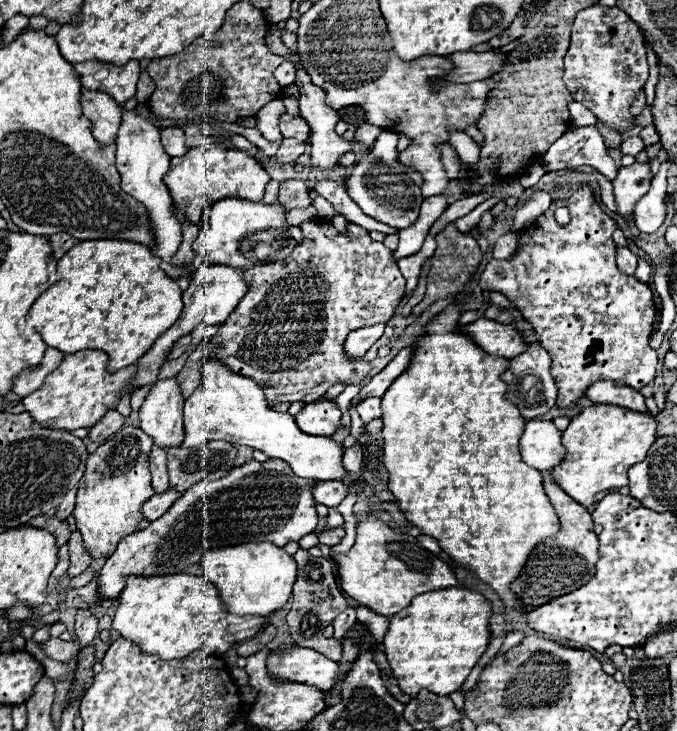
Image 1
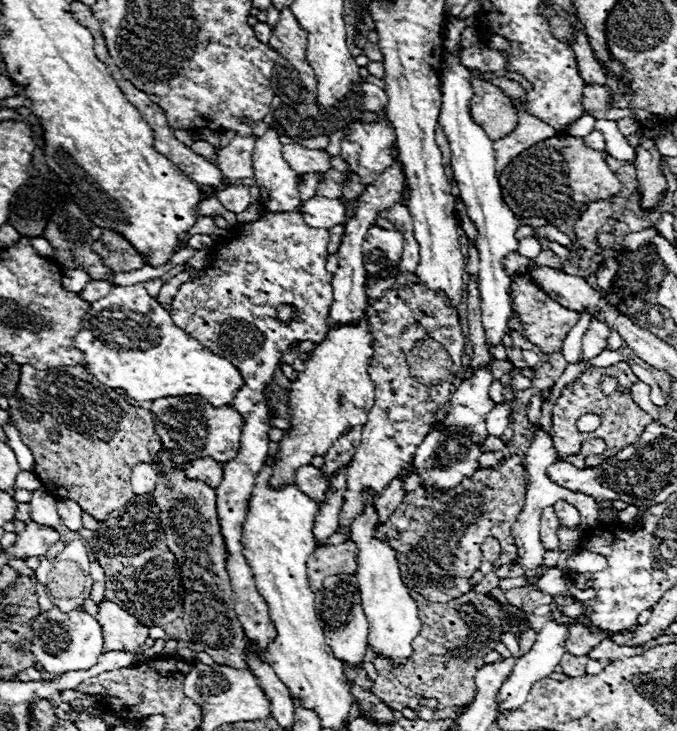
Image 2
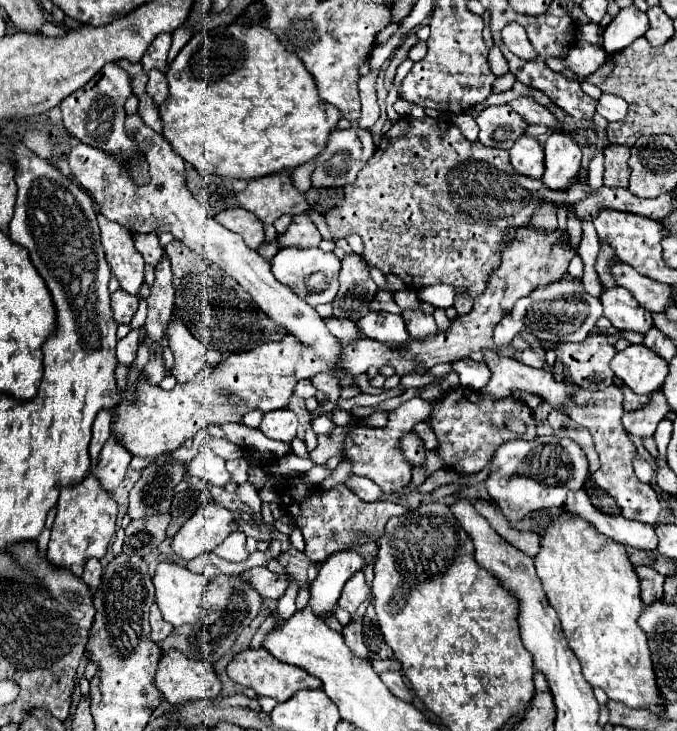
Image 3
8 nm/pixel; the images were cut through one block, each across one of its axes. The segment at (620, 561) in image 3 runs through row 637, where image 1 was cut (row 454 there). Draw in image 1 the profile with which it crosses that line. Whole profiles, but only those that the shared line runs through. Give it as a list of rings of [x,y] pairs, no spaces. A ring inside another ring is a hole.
[[[594,404],[574,416],[562,432],[566,458],[552,468],[552,480],[578,504],[592,506],[598,492],[628,486],[628,468],[642,462],[656,440],[656,418],[610,404]]]

